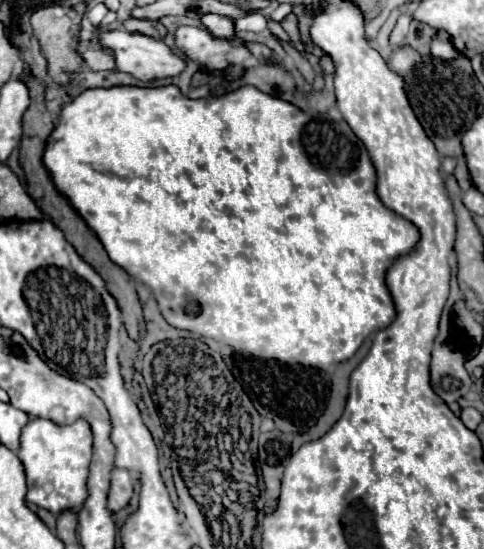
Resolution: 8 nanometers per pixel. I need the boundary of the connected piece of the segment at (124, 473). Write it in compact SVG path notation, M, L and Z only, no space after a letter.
M115 468L111 474L111 490L109 490L109 500L107 506L111 512L123 510L133 496L133 478L129 470Z

